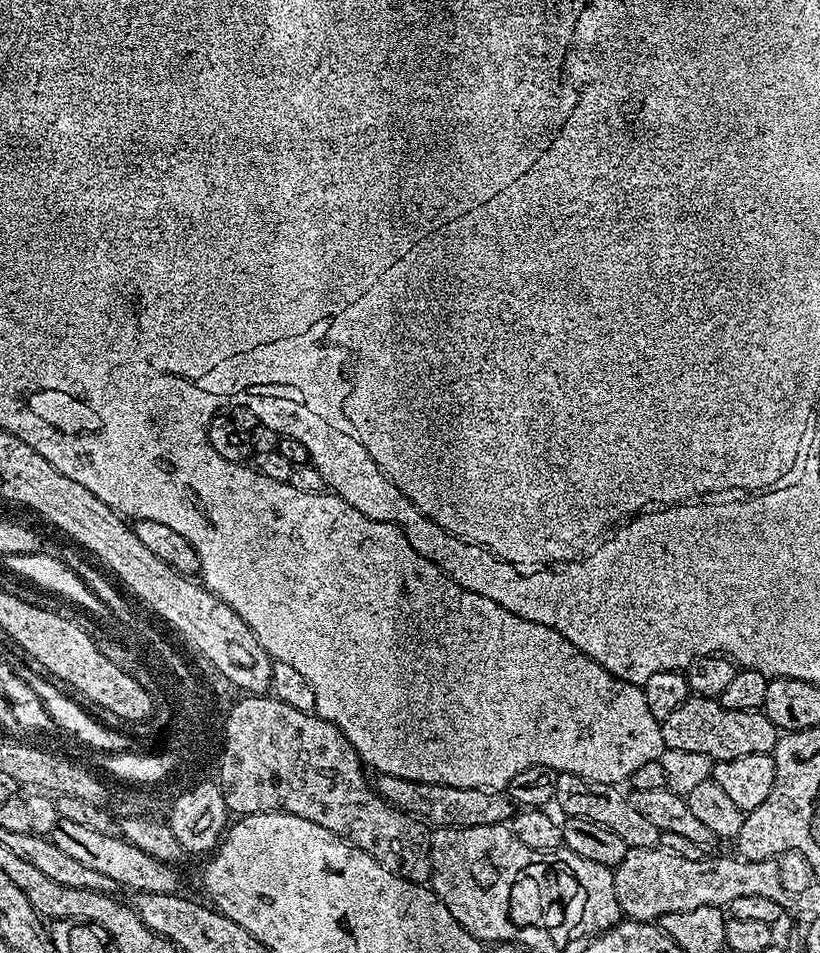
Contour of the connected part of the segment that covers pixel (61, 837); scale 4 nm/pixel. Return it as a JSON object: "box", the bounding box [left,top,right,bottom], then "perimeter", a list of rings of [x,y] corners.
{"box":[50,819,176,893],"perimeter":[[[57,819],[50,839],[58,846],[58,850],[66,850],[82,866],[90,866],[90,870],[98,870],[98,874],[106,874],[106,878],[114,878],[114,882],[121,888],[132,888],[136,892],[170,892],[175,893],[176,876],[173,865],[162,860],[156,860],[146,854],[138,846],[120,836],[98,834],[98,830],[90,830],[86,826],[78,826],[78,822]]]}

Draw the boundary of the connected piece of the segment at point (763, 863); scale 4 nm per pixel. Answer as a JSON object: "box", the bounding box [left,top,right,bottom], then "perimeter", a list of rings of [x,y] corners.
{"box":[613,848,799,922],"perimeter":[[[629,848],[626,858],[613,871],[619,905],[629,919],[645,922],[658,920],[668,913],[681,913],[682,910],[697,909],[698,906],[727,906],[730,901],[742,898],[743,895],[762,894],[762,898],[773,899],[785,910],[792,910],[792,907],[795,909],[799,905],[799,895],[787,891],[782,885],[780,864],[777,859],[745,860],[738,856],[733,857],[711,858],[708,856],[698,862],[693,862],[687,861],[686,858],[675,857],[674,854],[659,848]]]}

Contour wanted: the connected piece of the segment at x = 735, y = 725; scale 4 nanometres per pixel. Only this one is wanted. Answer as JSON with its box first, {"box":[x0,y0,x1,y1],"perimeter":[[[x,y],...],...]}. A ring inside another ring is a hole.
{"box":[660,697,780,761],"perimeter":[[[689,697],[660,723],[660,737],[665,748],[695,751],[715,761],[730,761],[749,754],[771,755],[780,737],[768,716],[759,712],[728,711],[715,697]]]}

